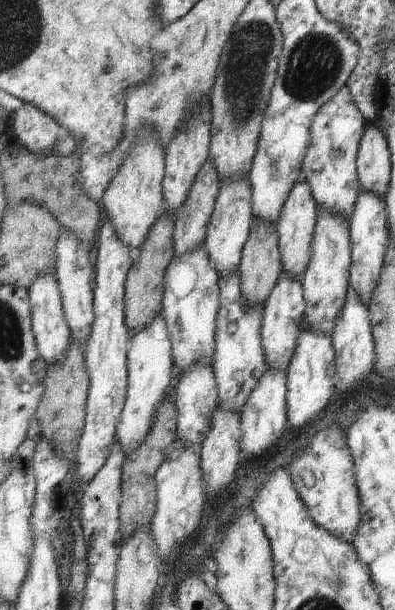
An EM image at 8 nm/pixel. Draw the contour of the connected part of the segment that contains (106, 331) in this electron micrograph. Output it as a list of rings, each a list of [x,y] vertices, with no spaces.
[[[105,219],[99,233],[96,277],[96,321],[92,327],[92,337],[89,338],[86,349],[86,366],[90,373],[91,387],[88,393],[88,409],[85,433],[77,450],[78,469],[77,480],[83,485],[89,485],[100,469],[108,462],[112,454],[112,446],[116,441],[116,427],[120,415],[124,413],[129,387],[128,355],[132,349],[132,335],[126,322],[126,283],[132,269],[135,255],[131,253],[111,220]]]

